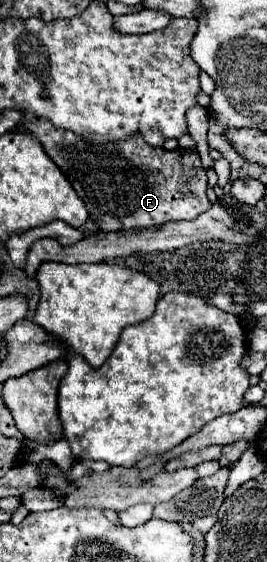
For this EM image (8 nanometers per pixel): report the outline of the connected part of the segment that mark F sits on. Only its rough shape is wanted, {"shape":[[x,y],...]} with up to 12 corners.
{"shape":[[33,132],[103,232],[211,208],[197,150]]}

